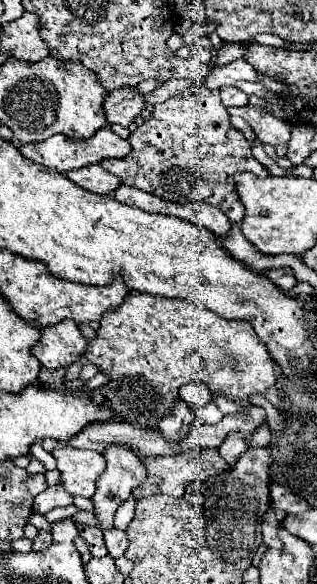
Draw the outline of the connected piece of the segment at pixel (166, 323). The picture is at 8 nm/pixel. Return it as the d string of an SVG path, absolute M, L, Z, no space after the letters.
M130 293L116 311L110 311L102 317L98 337L88 341L86 359L96 363L102 373L110 375L110 383L102 389L106 405L114 409L120 421L140 423L144 427L156 427L156 423L160 423L174 401L178 401L180 385L188 381L200 381L212 393L222 391L232 401L246 401L250 393L264 393L276 383L274 361L266 345L254 333L252 325L244 321L228 321L186 299L154 297L148 293Z

